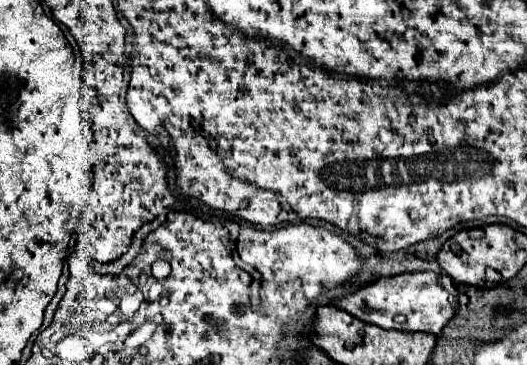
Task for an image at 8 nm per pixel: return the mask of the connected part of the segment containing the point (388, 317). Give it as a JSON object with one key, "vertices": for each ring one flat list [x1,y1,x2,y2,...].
{"vertices":[[430,271,400,273,394,277,380,277,350,295,336,297,332,299,332,305,348,311,360,321,378,325,382,329,398,329,398,331,412,331,412,333,422,331,430,335,440,335,442,327,456,313,458,289,448,275,436,275]]}

